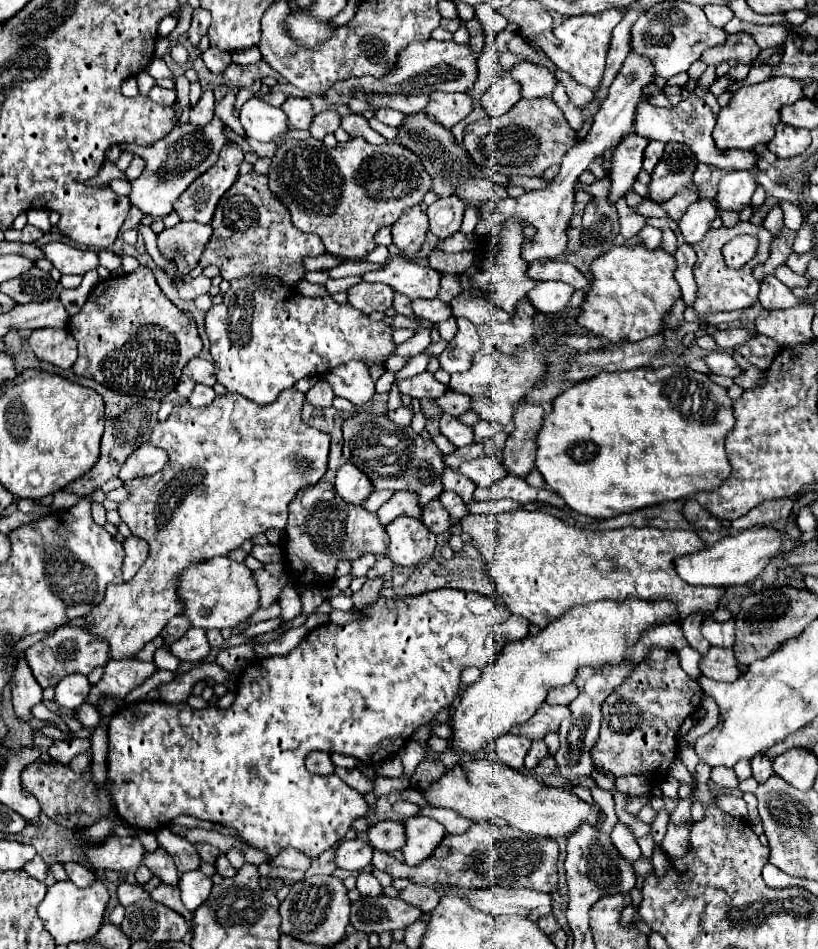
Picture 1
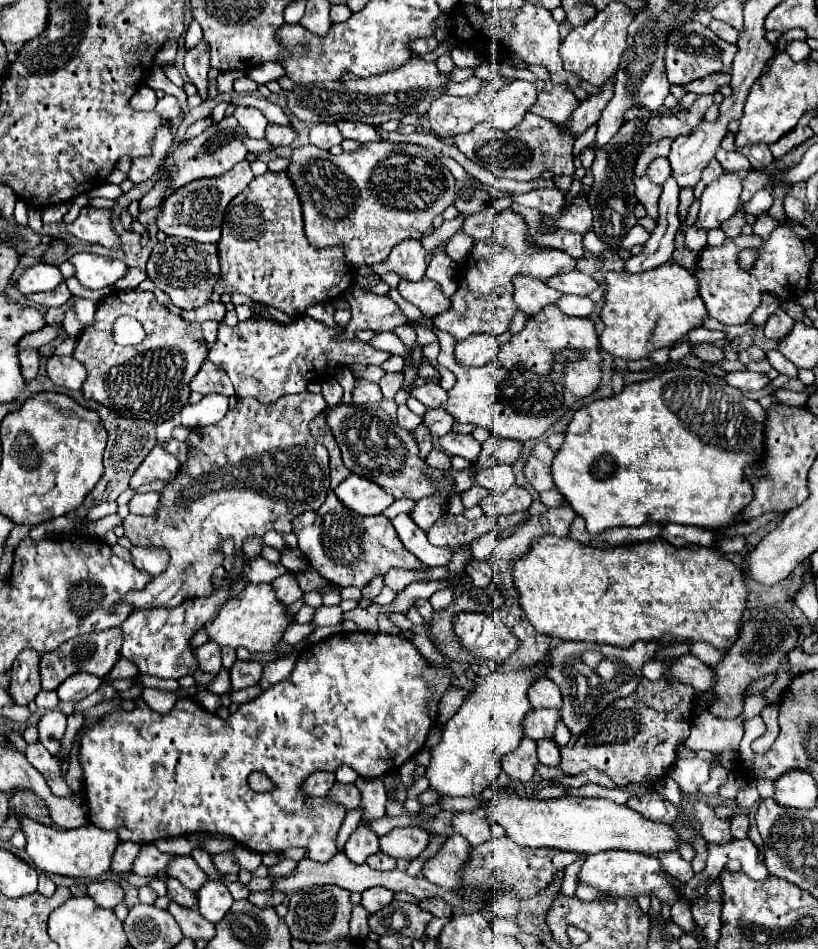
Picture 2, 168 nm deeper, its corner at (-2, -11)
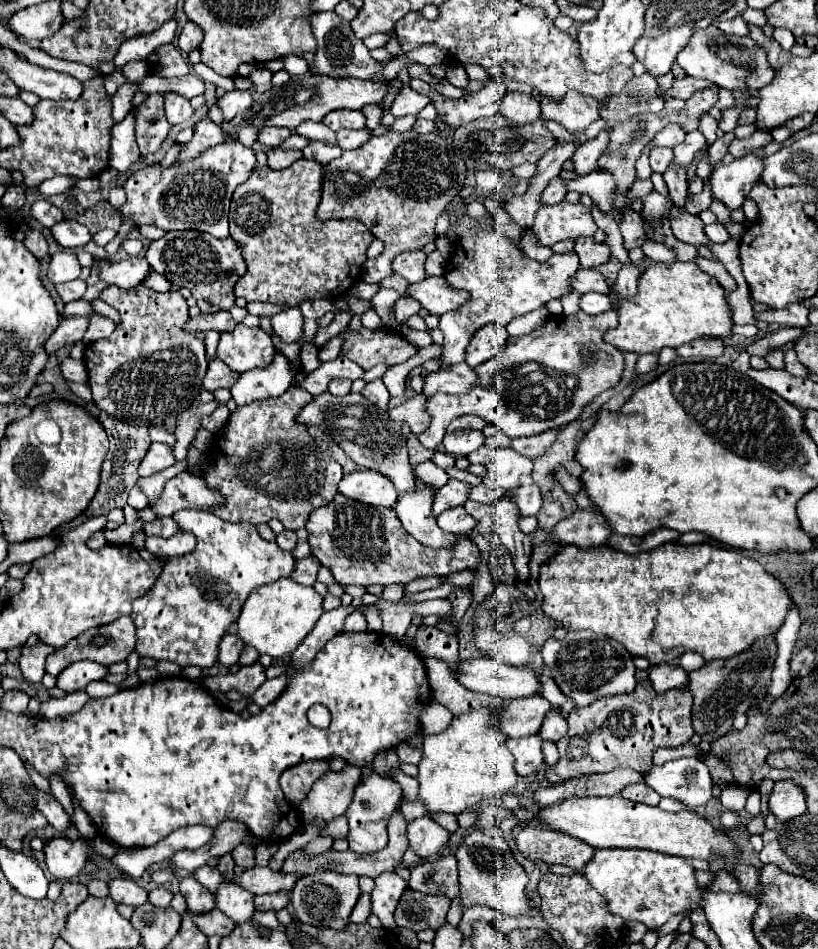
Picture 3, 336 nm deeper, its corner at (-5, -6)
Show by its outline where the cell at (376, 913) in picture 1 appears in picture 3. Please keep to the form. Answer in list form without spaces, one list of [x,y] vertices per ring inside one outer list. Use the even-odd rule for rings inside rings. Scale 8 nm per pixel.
[[[406,890],[396,908],[396,924],[402,928],[410,928],[414,932],[432,928],[438,930],[446,922],[446,914],[450,908],[450,898],[422,894],[416,890]]]

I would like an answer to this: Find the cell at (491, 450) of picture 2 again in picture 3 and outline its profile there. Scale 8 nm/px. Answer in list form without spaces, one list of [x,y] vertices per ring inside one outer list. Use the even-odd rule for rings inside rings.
[[[548,430],[548,432],[544,432],[544,434],[536,434],[536,436],[532,436],[532,438],[514,438],[512,444],[510,444],[510,448],[534,460],[534,458],[542,456],[542,454],[552,446],[552,442],[556,440],[558,432],[560,432],[560,430]]]

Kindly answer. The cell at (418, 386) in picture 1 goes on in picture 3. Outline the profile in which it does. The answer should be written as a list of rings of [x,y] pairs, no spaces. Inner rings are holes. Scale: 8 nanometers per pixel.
[[[454,364],[450,368],[440,368],[424,376],[424,396],[432,396],[436,392],[444,394],[464,394],[476,384],[476,372],[466,364]]]

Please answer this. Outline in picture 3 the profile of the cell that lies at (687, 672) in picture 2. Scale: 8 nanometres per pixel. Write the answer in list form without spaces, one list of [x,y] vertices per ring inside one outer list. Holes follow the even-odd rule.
[[[678,658],[674,662],[668,664],[660,664],[660,666],[652,666],[648,668],[648,678],[652,680],[652,686],[656,692],[666,692],[670,688],[680,688],[686,684],[688,674],[684,674],[680,670]]]

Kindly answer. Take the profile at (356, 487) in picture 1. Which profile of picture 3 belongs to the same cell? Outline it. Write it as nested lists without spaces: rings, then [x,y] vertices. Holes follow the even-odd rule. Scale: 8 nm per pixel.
[[[356,470],[352,474],[346,474],[340,482],[340,494],[350,500],[386,508],[392,508],[398,500],[398,492],[390,478],[374,470]]]

